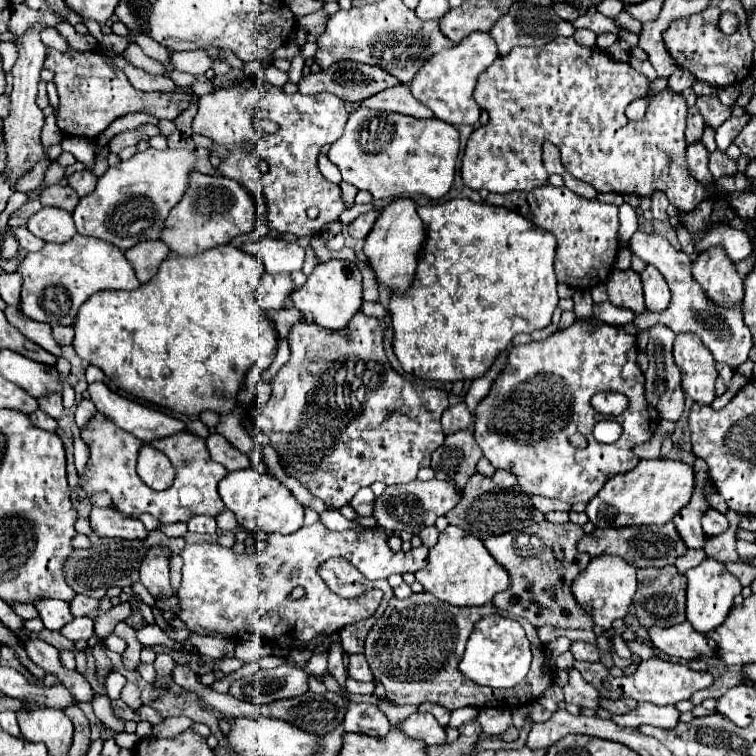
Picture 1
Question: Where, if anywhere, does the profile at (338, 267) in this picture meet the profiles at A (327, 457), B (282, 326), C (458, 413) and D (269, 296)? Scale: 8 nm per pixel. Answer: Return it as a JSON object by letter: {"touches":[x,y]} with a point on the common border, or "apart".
{"A":{"touches":[321,327]},"B":{"touches":[298,310]},"C":"apart","D":{"touches":[288,296]}}

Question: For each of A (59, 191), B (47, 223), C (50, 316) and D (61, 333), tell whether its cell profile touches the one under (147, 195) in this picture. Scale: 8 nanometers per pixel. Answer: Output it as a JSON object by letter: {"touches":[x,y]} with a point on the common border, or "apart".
{"A":{"touches":[76,205]},"B":{"touches":[73,223]},"C":{"touches":[103,239]},"D":"apart"}

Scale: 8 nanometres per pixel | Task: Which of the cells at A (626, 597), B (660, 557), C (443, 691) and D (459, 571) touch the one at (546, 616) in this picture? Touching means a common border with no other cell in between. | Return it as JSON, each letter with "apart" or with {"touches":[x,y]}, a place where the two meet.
{"A":{"touches":[578,601]},"B":{"touches":[578,549]},"C":{"touches":[529,621]},"D":{"touches":[501,567]}}

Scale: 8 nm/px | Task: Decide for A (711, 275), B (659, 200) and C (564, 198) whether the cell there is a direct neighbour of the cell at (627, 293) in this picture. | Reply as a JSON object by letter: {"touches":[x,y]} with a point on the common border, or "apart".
{"A":"apart","B":"apart","C":{"touches":[608,276]}}

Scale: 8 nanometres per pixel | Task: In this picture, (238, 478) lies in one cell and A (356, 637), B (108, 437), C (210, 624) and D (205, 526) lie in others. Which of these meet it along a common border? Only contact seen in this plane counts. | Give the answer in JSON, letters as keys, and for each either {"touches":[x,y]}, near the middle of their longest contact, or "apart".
{"A":"apart","B":{"touches":[218,491]},"C":{"touches":[285,534]},"D":"apart"}

